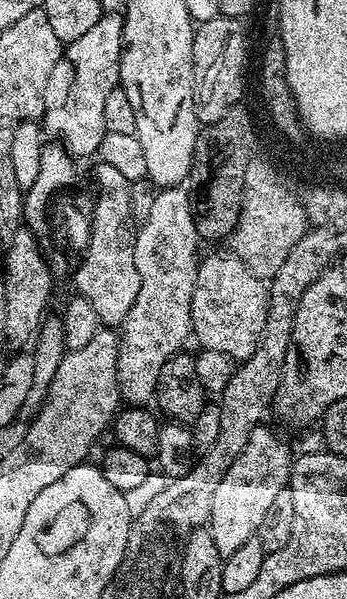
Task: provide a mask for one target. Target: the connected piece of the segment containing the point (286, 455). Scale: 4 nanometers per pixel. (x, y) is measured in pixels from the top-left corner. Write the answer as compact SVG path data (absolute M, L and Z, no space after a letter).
M267 424L253 428L249 444L241 448L241 456L237 456L237 460L229 464L229 472L221 476L221 484L217 484L213 495L213 509L209 511L209 529L223 559L233 556L245 540L258 535L261 520L265 520L277 492L288 489L292 465L293 453L277 431L270 430Z

